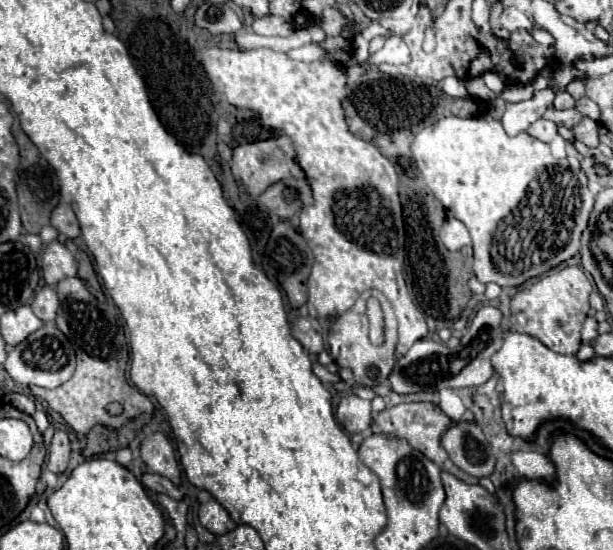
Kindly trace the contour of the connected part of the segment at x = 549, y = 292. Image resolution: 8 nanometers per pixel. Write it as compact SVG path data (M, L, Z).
M569 265L565 269L543 275L527 289L519 289L511 297L511 315L517 327L539 339L545 347L561 355L577 353L581 345L581 327L589 313L589 293L593 285L589 283L585 271L579 265Z

